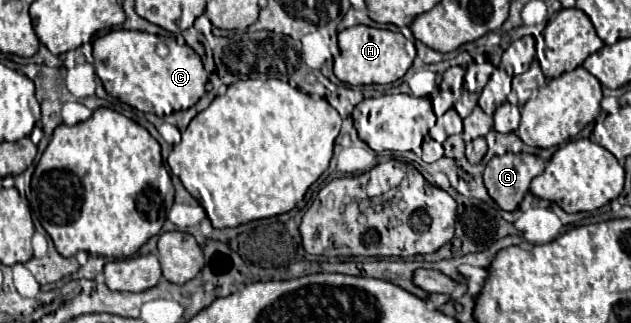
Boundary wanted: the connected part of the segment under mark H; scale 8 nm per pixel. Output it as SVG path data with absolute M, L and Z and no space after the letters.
M362 24L342 30L337 39L340 53L334 59L333 72L341 82L351 86L396 82L408 72L417 54L415 44L400 32L370 28Z

